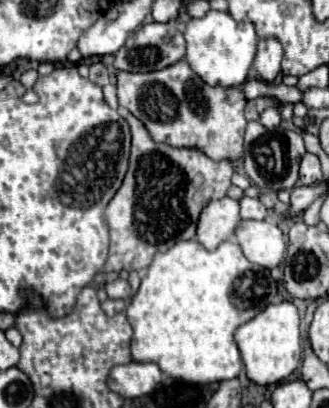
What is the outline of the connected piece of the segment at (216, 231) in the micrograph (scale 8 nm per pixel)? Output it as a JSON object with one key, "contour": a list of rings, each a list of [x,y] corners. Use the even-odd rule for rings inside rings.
{"contour":[[[222,197],[204,207],[196,239],[208,251],[214,251],[222,241],[226,241],[234,233],[238,223],[240,223],[240,203],[230,197]]]}

